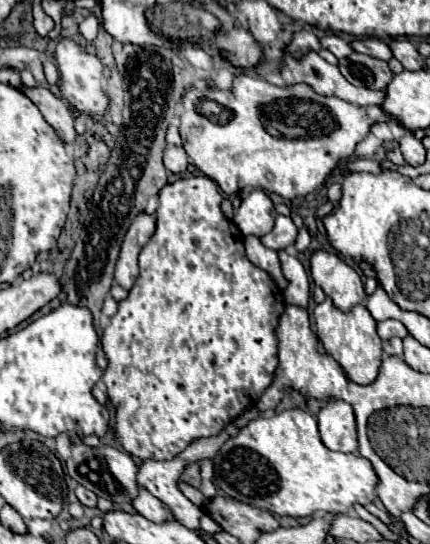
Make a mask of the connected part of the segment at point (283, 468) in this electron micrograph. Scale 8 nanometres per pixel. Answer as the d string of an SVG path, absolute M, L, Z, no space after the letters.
M290 409L276 413L272 417L256 417L242 431L222 445L218 455L214 457L214 483L232 499L240 503L248 503L252 507L288 515L288 517L310 517L316 511L326 513L350 513L354 503L366 505L376 499L378 475L374 467L370 467L368 459L354 453L330 451L318 435L316 417L302 411Z

